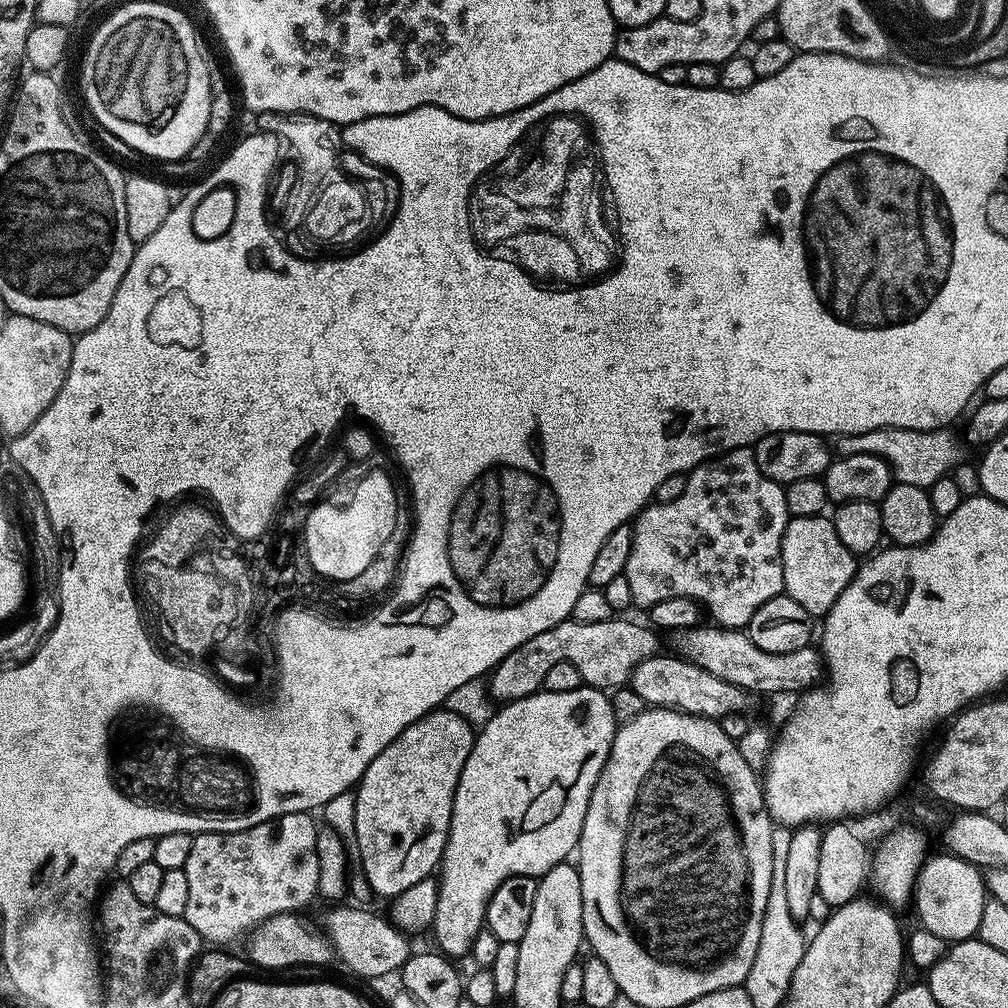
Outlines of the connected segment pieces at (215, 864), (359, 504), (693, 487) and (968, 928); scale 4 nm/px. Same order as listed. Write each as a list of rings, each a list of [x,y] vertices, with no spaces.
[[[291,812],[290,814],[282,814],[281,816],[275,816],[272,820],[267,820],[261,824],[255,824],[250,826],[246,830],[238,830],[237,832],[201,832],[199,834],[193,835],[192,845],[190,846],[190,858],[186,858],[186,866],[184,867],[184,873],[186,874],[186,882],[190,889],[190,894],[186,901],[186,910],[184,911],[183,918],[186,922],[190,922],[190,926],[194,926],[197,934],[201,936],[205,941],[213,940],[213,945],[216,946],[228,946],[231,940],[236,940],[241,936],[241,938],[247,937],[251,933],[252,929],[257,928],[260,923],[266,918],[270,918],[274,914],[282,914],[283,912],[296,912],[297,910],[304,910],[304,907],[311,902],[312,899],[317,899],[318,896],[318,850],[316,849],[316,833],[318,831],[318,824],[315,824],[311,820],[311,815],[308,812]]]
[[[370,474],[351,501],[334,506],[316,506],[307,511],[304,520],[309,541],[310,562],[313,571],[324,578],[327,575],[349,576],[364,568],[371,556],[388,536],[396,517],[396,484],[386,474]]]
[[[751,447],[735,448],[729,452],[725,452],[713,459],[706,460],[697,468],[687,473],[688,481],[686,482],[686,490],[679,498],[674,498],[674,502],[666,502],[665,504],[657,504],[655,502],[648,505],[639,516],[635,517],[632,524],[632,532],[634,534],[634,546],[630,550],[630,558],[624,567],[624,576],[630,582],[630,591],[633,594],[633,605],[638,609],[650,610],[658,602],[666,602],[666,598],[674,598],[675,596],[689,596],[692,600],[699,602],[713,616],[715,623],[721,628],[735,628],[737,630],[747,629],[750,618],[754,618],[754,614],[762,606],[766,606],[766,602],[770,602],[770,598],[781,595],[784,592],[784,575],[782,574],[782,538],[784,531],[790,519],[788,515],[788,507],[786,506],[786,494],[784,493],[785,485],[779,484],[776,480],[772,480],[766,474],[762,474],[762,470],[756,461],[756,453]]]
[[[951,854],[929,855],[916,875],[914,905],[919,927],[949,942],[971,940],[980,931],[986,903],[981,869]]]

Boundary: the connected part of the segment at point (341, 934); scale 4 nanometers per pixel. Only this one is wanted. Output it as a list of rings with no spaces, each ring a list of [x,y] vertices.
[[[343,904],[332,906],[328,917],[322,920],[338,960],[360,976],[384,976],[387,972],[395,973],[403,968],[414,951],[414,945],[407,940],[409,937],[406,932],[397,927],[387,915],[379,916],[368,908],[351,908]]]

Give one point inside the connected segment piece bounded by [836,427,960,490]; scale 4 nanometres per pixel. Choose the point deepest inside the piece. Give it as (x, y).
(920, 458)

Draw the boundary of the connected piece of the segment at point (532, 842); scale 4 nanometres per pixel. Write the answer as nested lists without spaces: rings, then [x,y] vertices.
[[[587,686],[566,690],[565,692],[549,692],[547,690],[531,692],[521,700],[507,701],[501,708],[504,708],[501,712],[500,709],[493,711],[491,718],[475,733],[472,749],[466,758],[466,766],[462,766],[462,774],[458,778],[452,817],[450,818],[450,834],[444,847],[444,857],[440,859],[438,869],[438,883],[440,885],[438,910],[434,914],[431,931],[436,932],[436,940],[440,943],[437,944],[439,951],[449,958],[457,958],[456,956],[467,957],[471,953],[474,938],[486,924],[484,915],[488,909],[488,899],[494,894],[494,890],[498,890],[498,886],[502,886],[502,882],[506,878],[511,876],[535,876],[537,878],[545,876],[554,866],[565,863],[571,857],[568,856],[571,852],[573,855],[577,851],[588,803],[592,797],[594,786],[608,761],[608,755],[612,749],[612,743],[616,737],[618,727],[609,693],[599,688]]]

